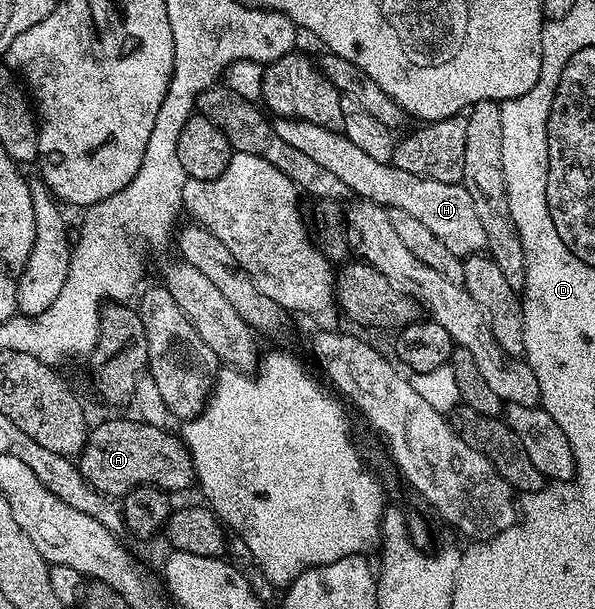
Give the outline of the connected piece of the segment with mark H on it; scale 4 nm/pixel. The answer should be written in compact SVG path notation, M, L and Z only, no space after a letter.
M301 119L273 120L273 127L278 137L294 149L301 150L322 169L334 173L334 177L342 177L346 181L349 192L361 200L377 203L380 207L393 207L410 213L410 217L418 217L450 253L461 257L479 255L488 246L486 233L482 230L482 220L474 210L474 201L464 188L463 182L447 183L446 181L430 181L430 177L414 177L414 173L406 173L406 169L398 169L391 163L374 161L374 157L362 153L354 141L350 141L340 131L328 130L324 126Z

